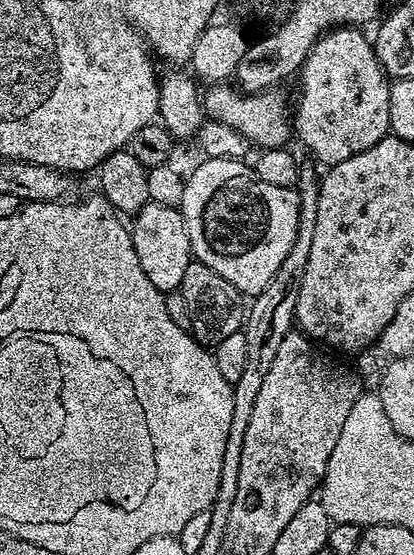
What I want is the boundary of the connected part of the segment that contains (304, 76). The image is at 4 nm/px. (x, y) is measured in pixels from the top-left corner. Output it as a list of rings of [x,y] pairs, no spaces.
[[[355,26],[324,32],[297,73],[299,101],[293,104],[293,132],[323,166],[369,150],[391,131],[389,77],[375,57],[374,43],[363,32]]]

